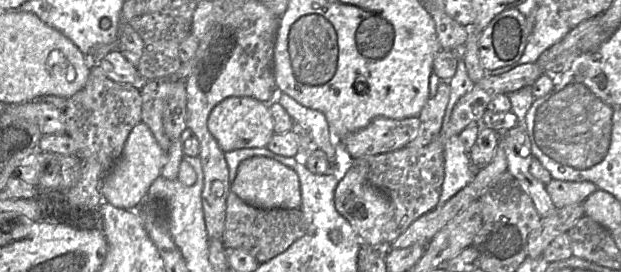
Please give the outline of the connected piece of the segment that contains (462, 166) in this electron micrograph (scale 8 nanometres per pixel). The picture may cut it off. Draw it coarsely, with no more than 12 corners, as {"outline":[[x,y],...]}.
{"outline":[[458,135],[444,148],[444,181],[436,207],[474,178],[477,169]]}

